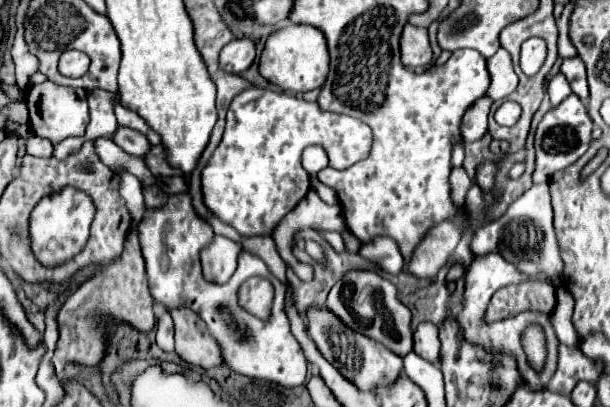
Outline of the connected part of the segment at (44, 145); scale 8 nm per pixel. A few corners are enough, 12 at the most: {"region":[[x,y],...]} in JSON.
{"region":[[40,136],[26,144],[28,154],[50,158],[54,144]]}

